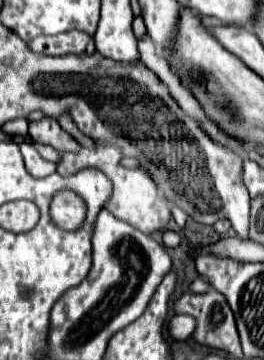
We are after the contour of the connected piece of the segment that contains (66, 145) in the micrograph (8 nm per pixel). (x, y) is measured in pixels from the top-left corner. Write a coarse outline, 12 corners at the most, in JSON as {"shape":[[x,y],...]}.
{"shape":[[51,117],[29,121],[29,135],[57,151],[79,149]]}

